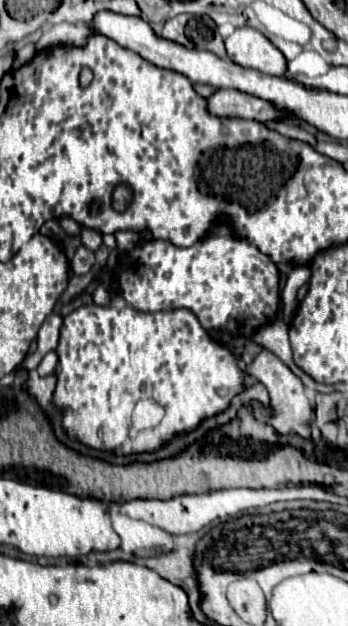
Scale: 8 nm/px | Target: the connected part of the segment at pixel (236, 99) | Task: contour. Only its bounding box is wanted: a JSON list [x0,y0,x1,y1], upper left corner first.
[208,90,284,120]

